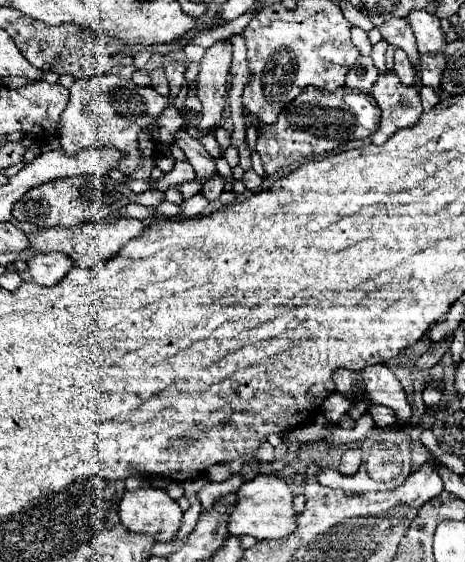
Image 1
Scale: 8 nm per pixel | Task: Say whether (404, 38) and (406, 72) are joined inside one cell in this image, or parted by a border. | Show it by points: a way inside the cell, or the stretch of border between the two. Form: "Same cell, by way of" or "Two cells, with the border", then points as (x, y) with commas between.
Two cells, with the border (395, 48), (403, 49), (408, 54), (410, 61), (414, 64), (418, 84)

